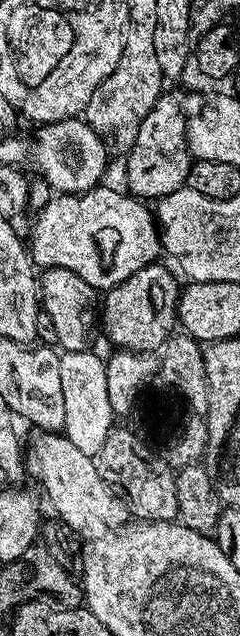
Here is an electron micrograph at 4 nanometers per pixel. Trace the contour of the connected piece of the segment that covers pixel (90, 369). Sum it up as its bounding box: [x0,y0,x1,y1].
[60,349,117,456]

